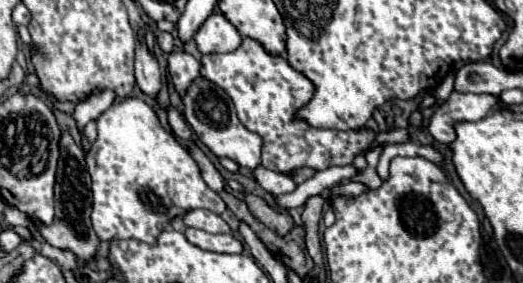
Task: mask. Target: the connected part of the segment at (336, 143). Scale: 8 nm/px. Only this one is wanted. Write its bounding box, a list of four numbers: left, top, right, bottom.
[201,38,375,174]

